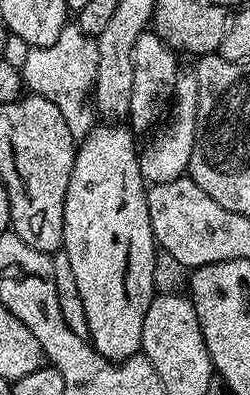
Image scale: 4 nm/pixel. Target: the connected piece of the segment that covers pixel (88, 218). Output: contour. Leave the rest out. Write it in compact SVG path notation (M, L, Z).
M105 125L109 127L94 126L92 131L80 140L73 157L73 168L71 169L71 181L67 181L67 197L63 201L63 250L67 253L67 261L71 261L71 273L75 273L75 285L79 289L79 297L83 300L83 309L87 312L88 340L93 348L98 351L104 359L120 361L129 359L138 354L141 349L141 338L143 337L143 317L147 317L147 309L154 297L153 270L155 269L155 257L158 253L157 240L153 238L151 229L151 217L147 213L147 201L145 193L147 183L141 177L139 147L133 144L134 132L125 125Z

